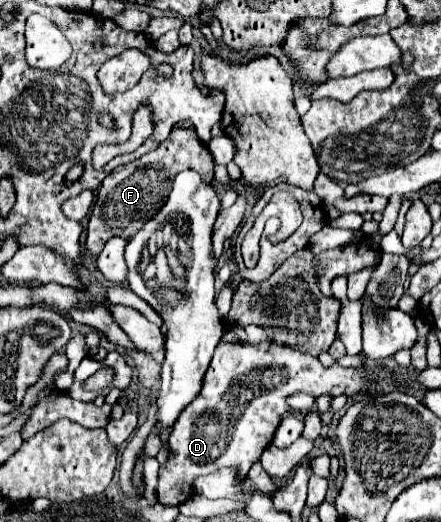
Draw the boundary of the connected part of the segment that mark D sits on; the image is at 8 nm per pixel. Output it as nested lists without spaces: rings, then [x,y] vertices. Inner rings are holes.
[[[227,344],[215,348],[211,368],[203,376],[203,392],[181,412],[169,438],[169,458],[159,468],[157,500],[165,506],[179,506],[193,494],[193,480],[201,474],[211,474],[217,468],[235,466],[247,474],[251,464],[273,440],[273,434],[291,410],[287,398],[297,392],[307,392],[313,398],[323,394],[359,394],[361,390],[377,388],[383,394],[407,390],[405,380],[389,368],[343,368],[333,364],[323,368],[315,356],[277,344]]]

